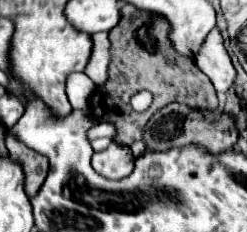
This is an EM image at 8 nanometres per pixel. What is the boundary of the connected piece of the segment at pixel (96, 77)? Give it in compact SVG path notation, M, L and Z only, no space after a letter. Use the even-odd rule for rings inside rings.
M108 33L92 35L92 41L94 41L94 49L92 49L92 55L90 55L90 61L88 61L86 69L84 69L84 73L98 87L98 85L103 85L104 81L106 81L106 69L108 69L108 63L110 63Z

